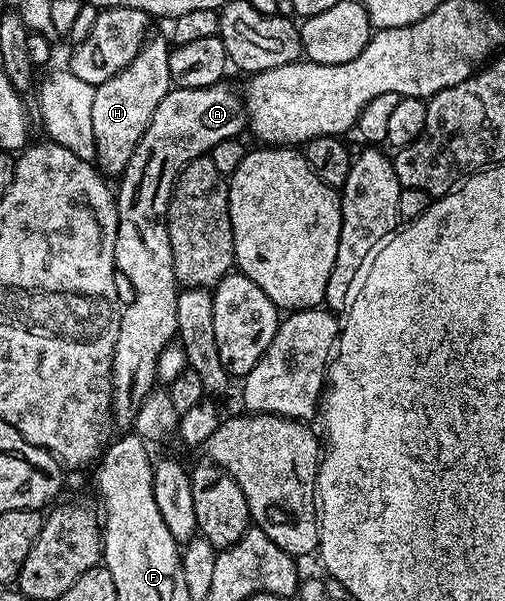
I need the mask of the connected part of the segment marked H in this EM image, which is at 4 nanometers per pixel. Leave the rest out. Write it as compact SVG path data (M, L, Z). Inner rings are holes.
M151 35L140 50L140 54L136 54L136 58L132 58L132 62L128 62L124 70L120 70L112 78L108 78L108 82L97 85L94 89L92 98L92 138L96 142L94 160L107 177L121 177L144 130L148 130L148 122L152 122L152 114L156 114L156 106L160 106L160 102L171 90L168 58L172 48L167 37L162 36Z

